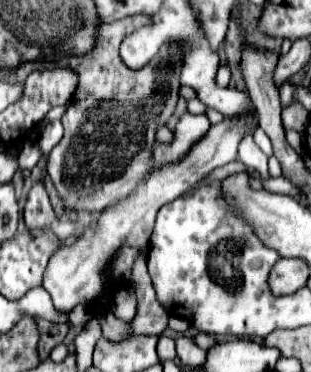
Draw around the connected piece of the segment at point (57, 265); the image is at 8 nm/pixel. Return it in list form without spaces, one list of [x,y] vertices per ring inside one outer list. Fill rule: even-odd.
[[[246,114],[238,120],[222,120],[220,124],[212,126],[208,134],[194,144],[194,148],[188,152],[186,158],[182,158],[178,164],[162,166],[152,170],[152,174],[146,178],[144,184],[140,184],[126,200],[118,202],[112,208],[106,208],[98,222],[86,228],[84,236],[78,238],[70,246],[62,246],[52,258],[44,272],[44,288],[52,296],[54,308],[60,314],[68,314],[76,304],[94,302],[102,288],[102,270],[114,256],[114,252],[122,246],[134,246],[134,248],[148,248],[150,234],[154,228],[156,212],[168,204],[170,200],[176,200],[182,196],[182,192],[188,192],[194,184],[204,180],[214,168],[226,166],[228,162],[238,158],[238,144],[242,142],[242,136],[246,132],[254,132],[258,128],[258,122],[254,116]]]

